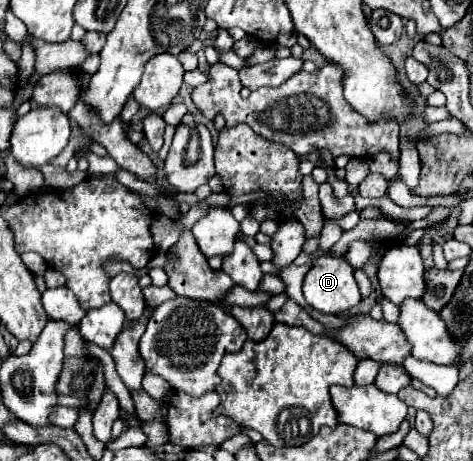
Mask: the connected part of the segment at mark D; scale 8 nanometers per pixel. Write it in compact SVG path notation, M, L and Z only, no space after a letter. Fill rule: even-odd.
M318 255L302 285L308 305L330 315L348 313L362 299L352 273L342 257Z

